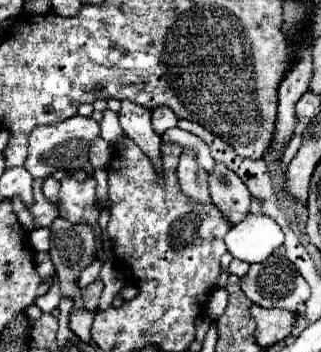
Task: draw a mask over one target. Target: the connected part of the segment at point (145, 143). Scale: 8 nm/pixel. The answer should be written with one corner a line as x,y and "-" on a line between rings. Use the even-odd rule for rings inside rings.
124,100
122,110
120,110
120,124
122,124
122,130
146,152
146,156
154,158
154,166
158,170
162,164
160,136
152,130
150,110
144,110
144,106

